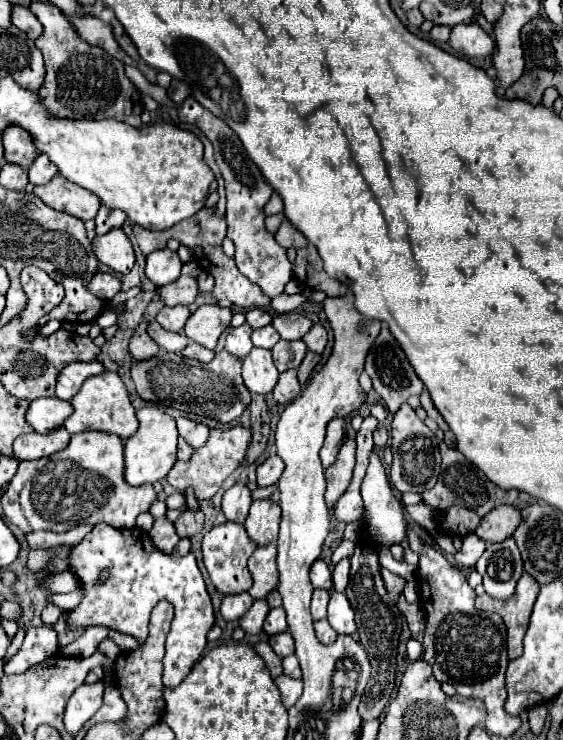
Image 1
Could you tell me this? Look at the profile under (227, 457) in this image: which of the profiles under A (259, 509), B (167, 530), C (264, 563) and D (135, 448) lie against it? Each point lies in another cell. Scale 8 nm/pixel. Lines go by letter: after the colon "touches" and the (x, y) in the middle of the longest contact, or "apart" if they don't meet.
A: apart
B: apart
C: apart
D: touches (171, 468)

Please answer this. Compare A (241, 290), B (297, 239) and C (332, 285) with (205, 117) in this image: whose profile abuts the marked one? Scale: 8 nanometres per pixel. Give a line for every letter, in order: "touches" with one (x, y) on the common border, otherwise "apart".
A: touches (251, 280)
B: touches (278, 242)
C: touches (292, 271)

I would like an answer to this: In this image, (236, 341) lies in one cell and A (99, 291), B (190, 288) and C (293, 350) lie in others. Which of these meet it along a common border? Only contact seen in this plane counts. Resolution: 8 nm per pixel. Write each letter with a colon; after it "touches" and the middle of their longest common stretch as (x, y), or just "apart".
A: apart
B: apart
C: apart

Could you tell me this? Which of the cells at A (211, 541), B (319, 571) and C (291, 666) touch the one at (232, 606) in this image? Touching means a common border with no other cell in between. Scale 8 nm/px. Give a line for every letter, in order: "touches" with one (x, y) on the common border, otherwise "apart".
A: touches (234, 593)
B: apart
C: apart

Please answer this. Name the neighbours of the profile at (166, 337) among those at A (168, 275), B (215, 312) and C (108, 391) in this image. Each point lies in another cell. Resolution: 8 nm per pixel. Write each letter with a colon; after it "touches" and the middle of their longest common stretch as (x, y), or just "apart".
A: apart
B: touches (186, 336)
C: apart

